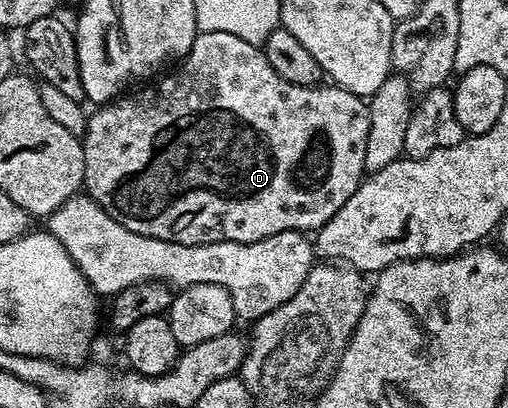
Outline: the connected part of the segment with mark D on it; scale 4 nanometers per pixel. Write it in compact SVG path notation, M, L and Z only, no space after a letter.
M227 31L197 32L190 51L179 62L178 68L180 70L169 77L161 76L161 81L149 89L137 88L132 91L137 93L129 92L115 101L109 101L107 105L99 106L96 114L93 112L88 119L82 138L86 163L83 188L87 196L94 198L98 207L110 215L110 219L122 223L126 231L179 245L205 245L219 241L254 243L282 231L298 231L308 235L321 229L364 180L366 135L370 131L370 115L365 98L354 95L348 89L341 89L335 83L317 83L310 87L286 83L286 79L282 79L282 75L270 67L261 46L246 43L246 39L238 39L238 35L229 35Z

